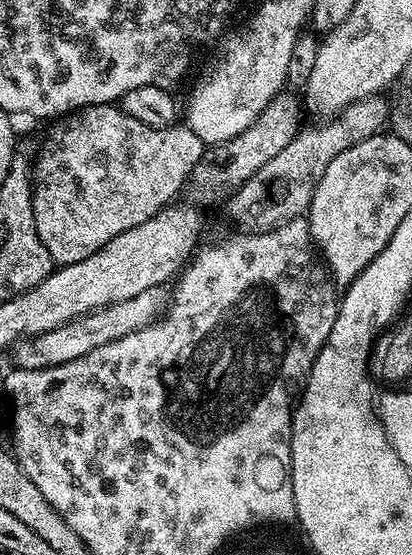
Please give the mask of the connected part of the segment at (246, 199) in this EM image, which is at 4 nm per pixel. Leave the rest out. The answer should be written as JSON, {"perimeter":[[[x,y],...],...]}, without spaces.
{"perimeter":[[[383,96],[366,98],[324,121],[327,122],[324,126],[315,126],[312,130],[300,129],[296,138],[285,144],[285,148],[281,148],[281,152],[277,152],[277,156],[261,168],[261,172],[230,195],[226,203],[228,216],[251,232],[276,230],[289,220],[304,217],[311,206],[315,186],[321,176],[325,176],[325,168],[329,168],[333,159],[341,156],[345,148],[353,148],[353,144],[380,133],[386,122],[388,125],[389,110],[387,114],[385,99]]]}

